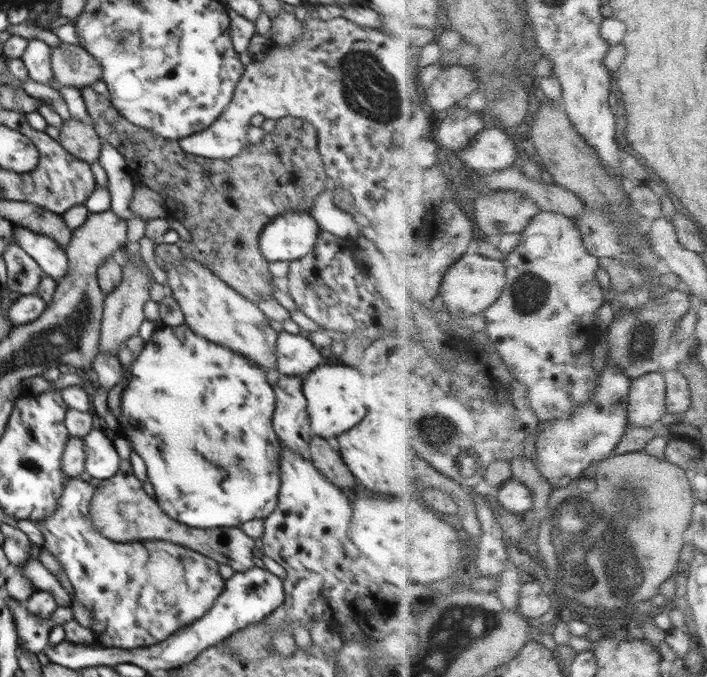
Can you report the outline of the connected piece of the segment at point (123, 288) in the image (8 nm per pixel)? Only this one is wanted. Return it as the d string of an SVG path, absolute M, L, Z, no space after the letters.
M129 242L121 248L116 258L122 268L123 279L120 284L105 298L103 306L103 317L101 320L101 333L98 345L98 356L107 352L118 356L118 350L122 342L126 342L130 336L138 335L140 324L144 322L145 316L143 306L150 298L149 284L154 281L153 274L148 270L142 260L137 248L137 244L131 245Z

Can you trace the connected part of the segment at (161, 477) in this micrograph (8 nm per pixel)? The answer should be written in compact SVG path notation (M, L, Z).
M186 323L180 326L156 327L153 335L147 340L137 359L130 365L129 381L121 396L121 415L117 418L117 436L127 438L136 454L144 460L148 480L155 490L155 499L160 508L170 518L194 526L194 528L239 527L243 522L254 519L265 519L276 508L280 478L280 442L273 427L275 410L275 392L273 385L266 380L266 374L259 364L252 362L239 352L232 352L222 344L214 344L198 336Z

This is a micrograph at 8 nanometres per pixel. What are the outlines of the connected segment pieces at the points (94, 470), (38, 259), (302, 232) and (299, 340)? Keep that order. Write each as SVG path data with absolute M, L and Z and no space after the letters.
M94 428L82 439L85 472L91 478L99 478L101 481L114 476L120 468L121 458L116 453L113 441L106 437L104 431Z
M14 227L15 242L26 252L47 277L58 282L68 272L68 257L64 246L49 236L36 234L27 228Z
M307 211L279 214L262 229L259 238L262 256L270 263L303 258L314 250L320 231L318 221Z
M282 331L276 343L277 370L282 375L299 376L314 370L326 362L319 348L316 348L305 333L291 334Z

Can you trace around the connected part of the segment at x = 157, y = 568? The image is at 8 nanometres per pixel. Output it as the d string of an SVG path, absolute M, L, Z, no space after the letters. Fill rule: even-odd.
M66 481L57 498L55 513L37 520L36 525L44 535L43 548L55 554L74 588L76 601L90 612L90 630L95 642L115 649L152 647L203 618L224 590L226 580L218 573L219 563L203 553L165 540L116 542L102 536L91 525L89 515L94 491L95 487L88 481Z

